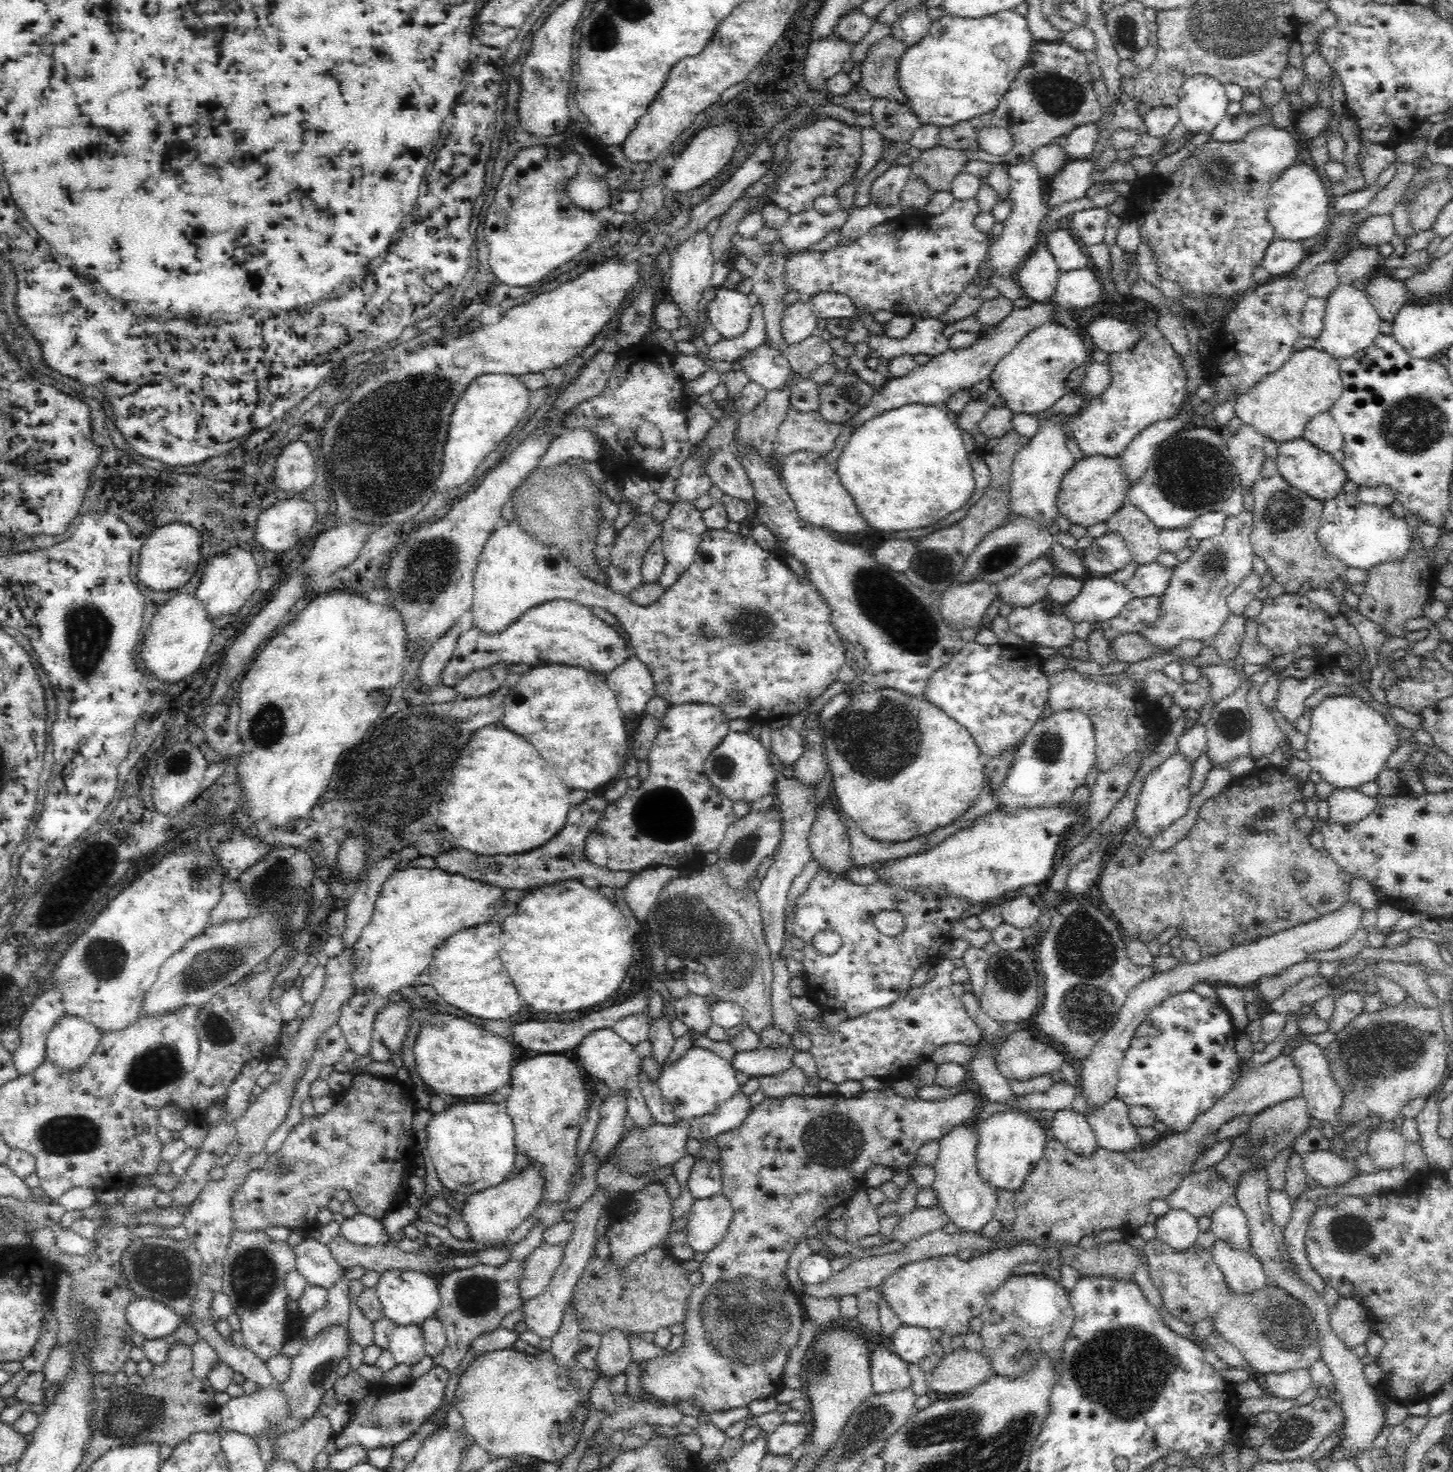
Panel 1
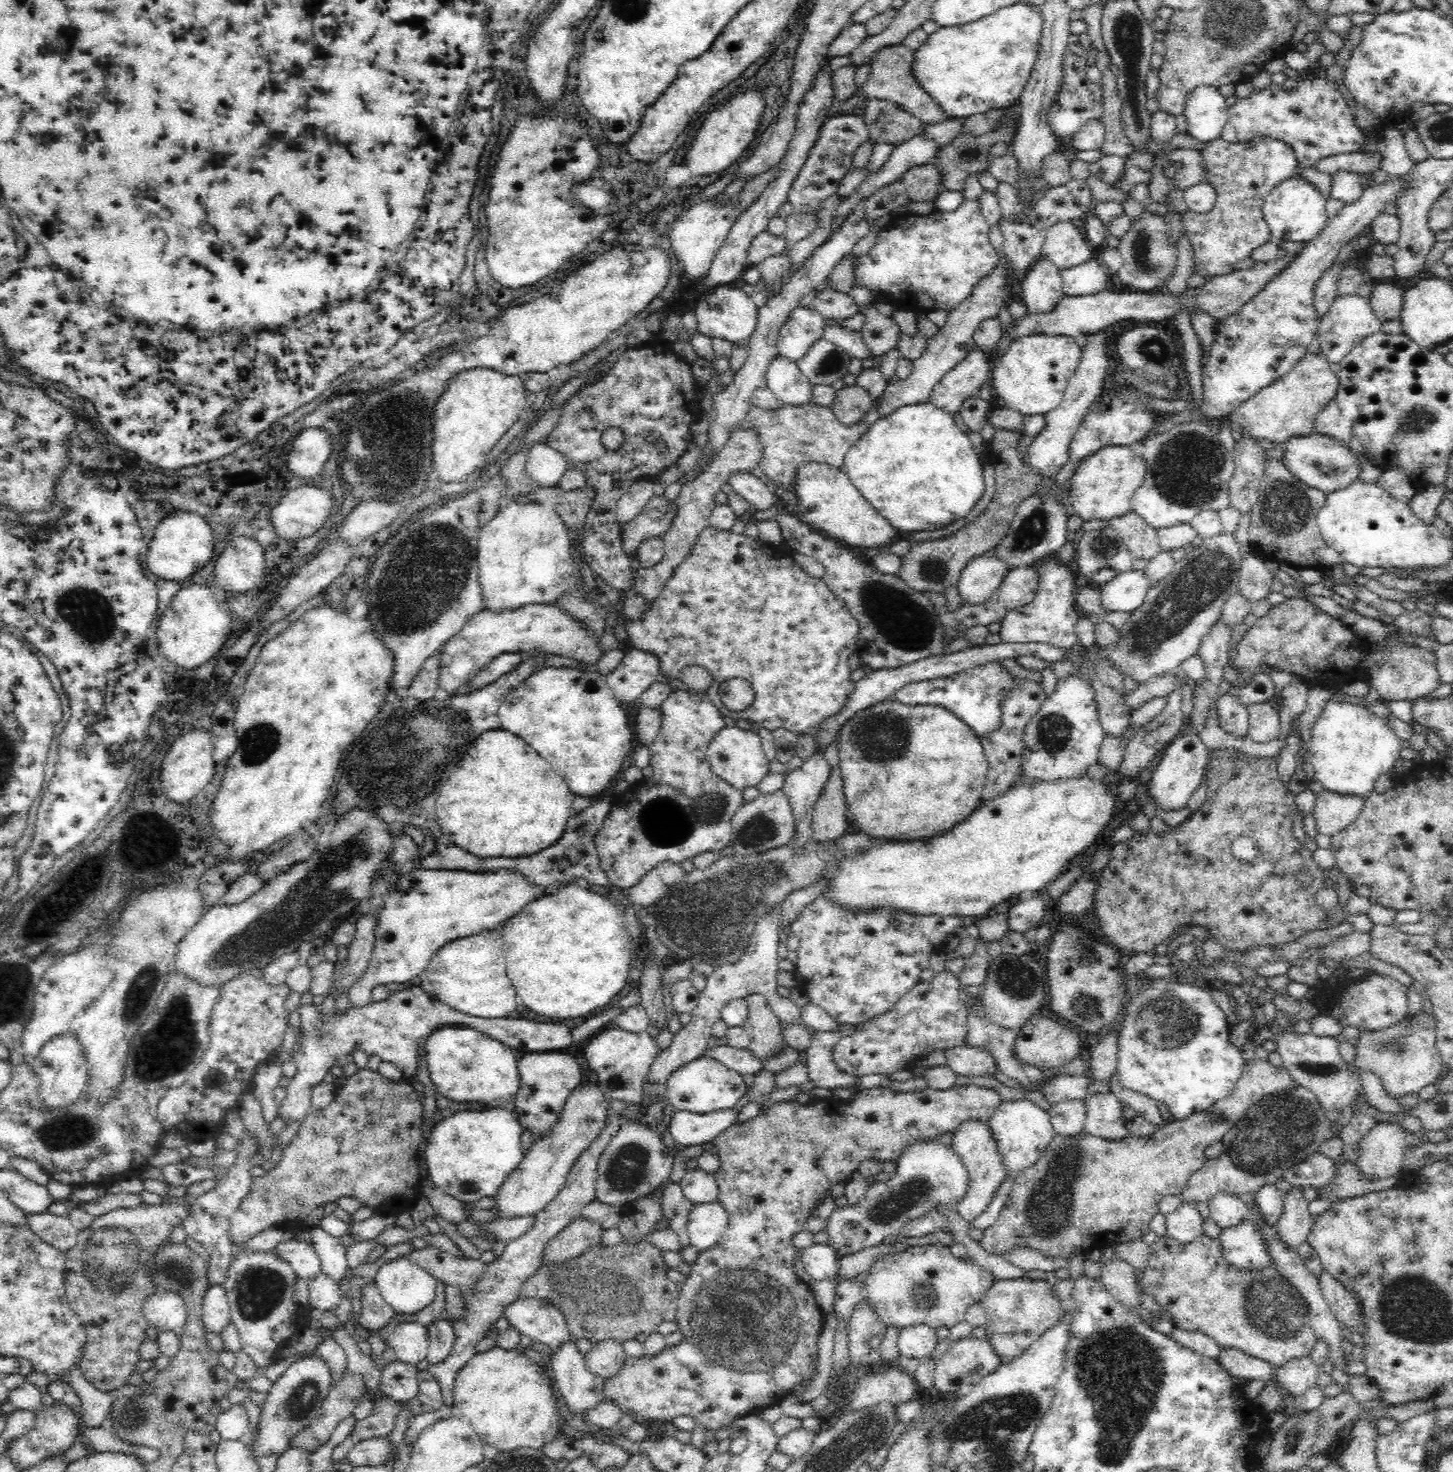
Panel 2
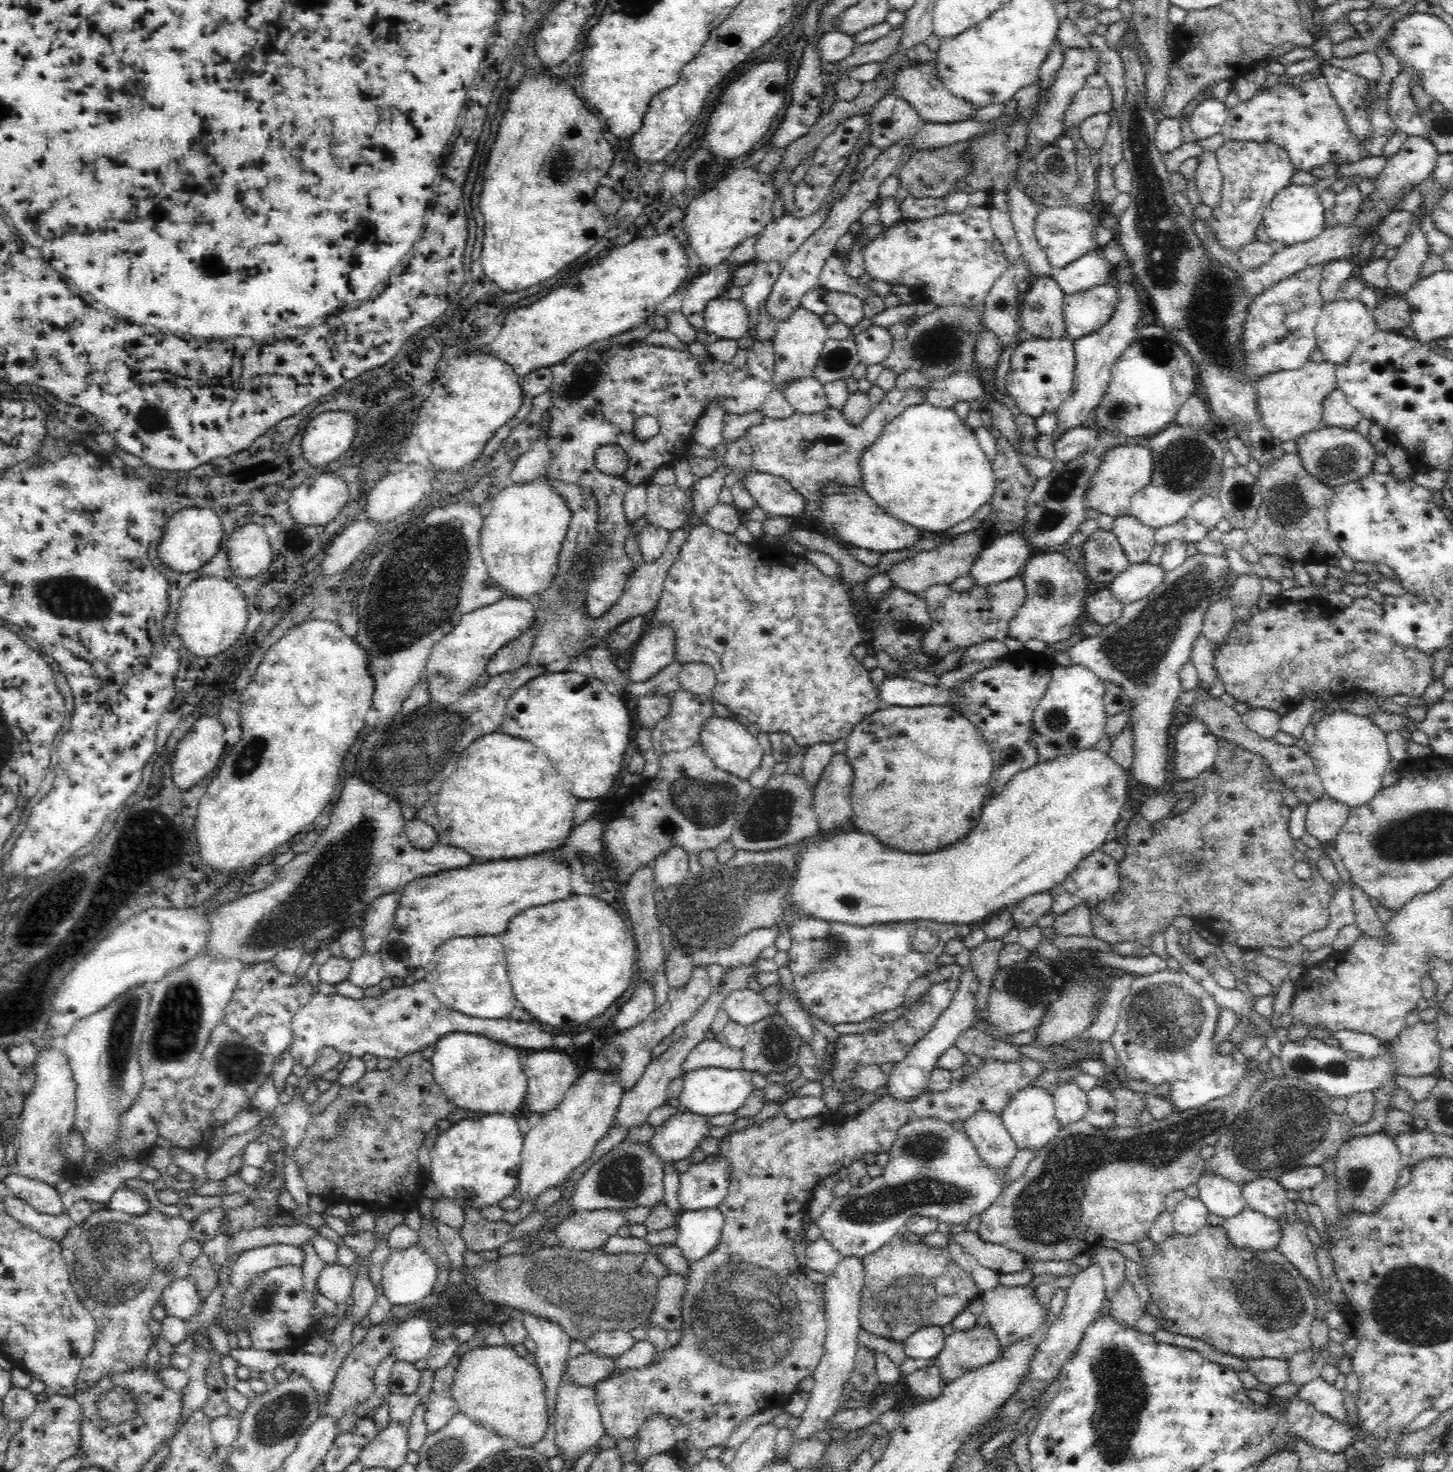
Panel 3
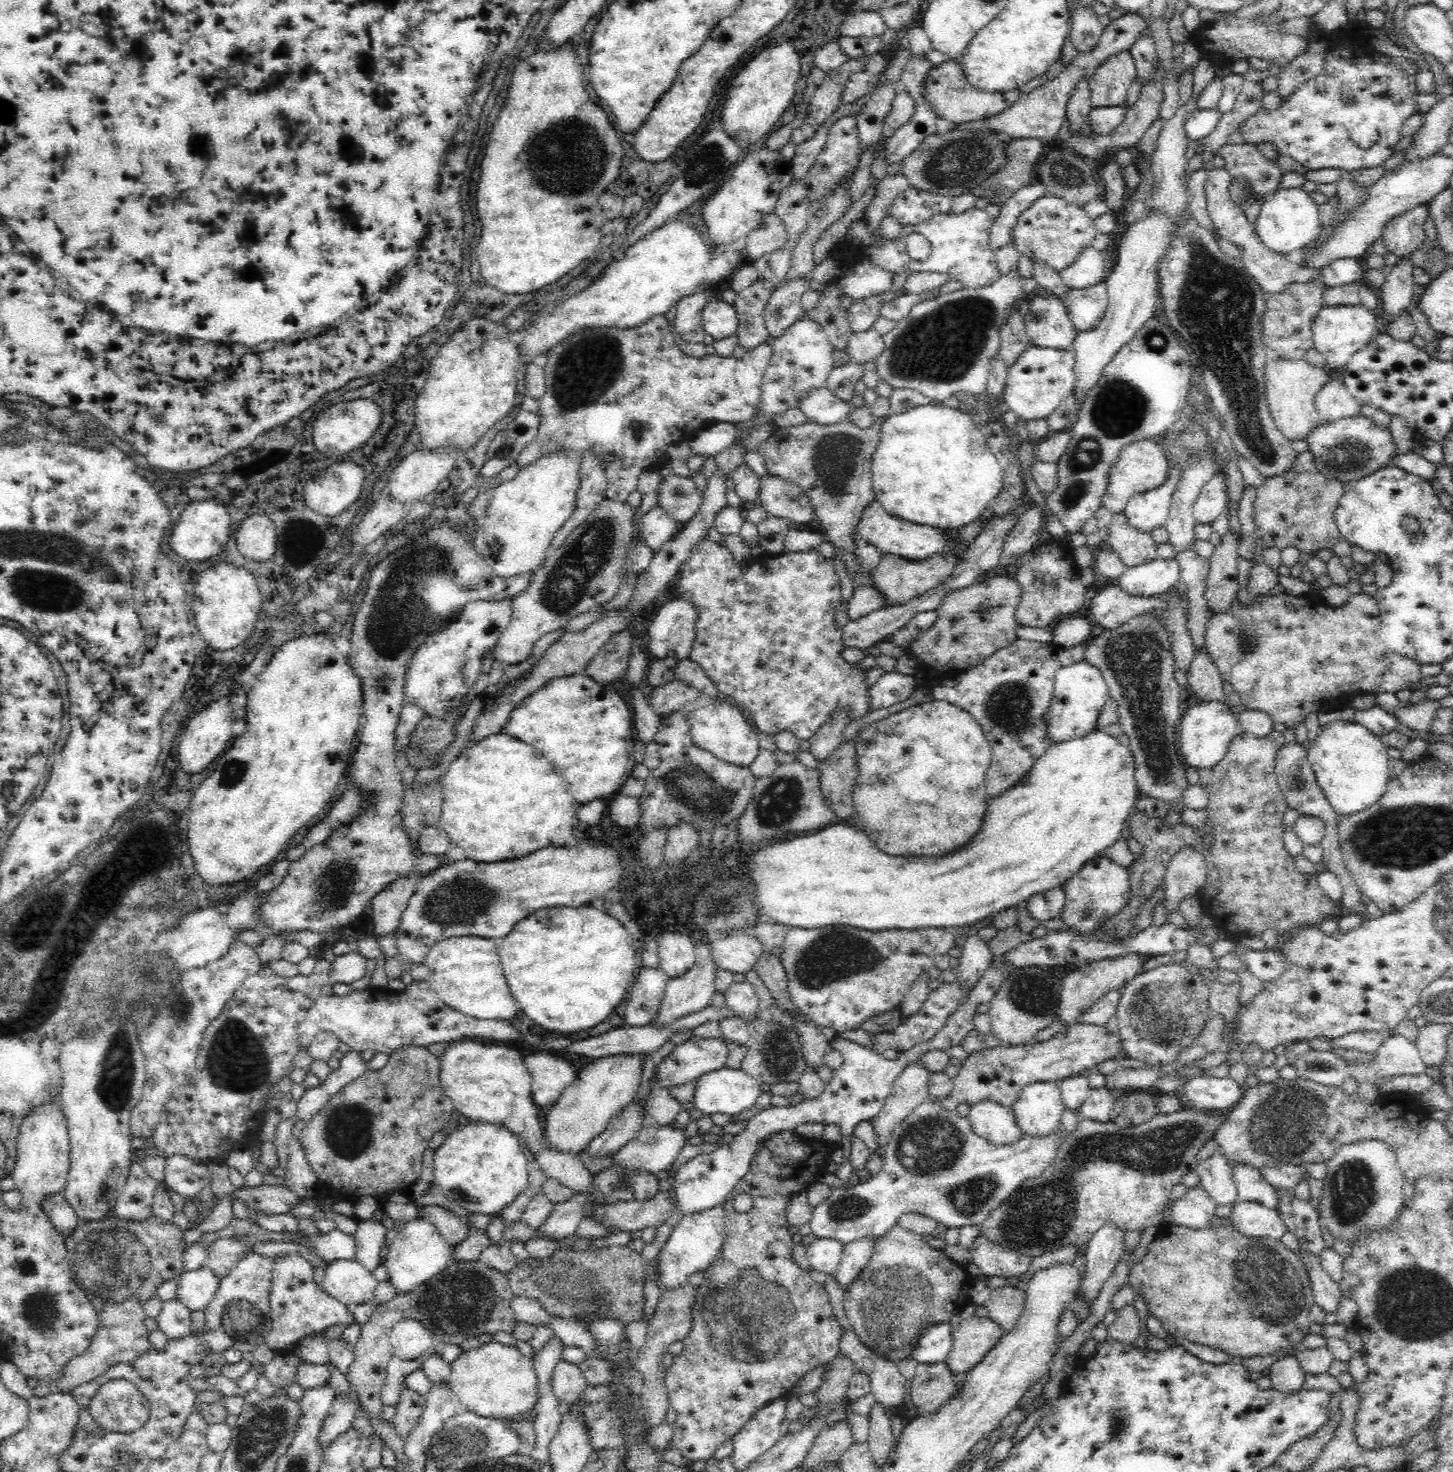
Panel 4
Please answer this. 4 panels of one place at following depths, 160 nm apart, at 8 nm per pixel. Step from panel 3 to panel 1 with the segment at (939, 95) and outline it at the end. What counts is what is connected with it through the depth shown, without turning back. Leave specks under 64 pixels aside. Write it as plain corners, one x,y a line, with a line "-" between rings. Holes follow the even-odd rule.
892,34
885,35
872,46
872,50
868,50
866,58
859,59
861,84
874,99
885,99
900,105
911,102
899,82
899,63
908,47

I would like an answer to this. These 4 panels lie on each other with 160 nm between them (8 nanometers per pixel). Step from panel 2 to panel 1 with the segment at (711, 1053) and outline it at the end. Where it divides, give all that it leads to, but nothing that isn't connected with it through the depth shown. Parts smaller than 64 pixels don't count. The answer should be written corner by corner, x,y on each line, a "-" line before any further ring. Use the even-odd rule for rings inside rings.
763,1049
748,1052
736,1052
732,1056
731,1066
748,1077
772,1076
791,1068
790,1060
796,1054
795,1049

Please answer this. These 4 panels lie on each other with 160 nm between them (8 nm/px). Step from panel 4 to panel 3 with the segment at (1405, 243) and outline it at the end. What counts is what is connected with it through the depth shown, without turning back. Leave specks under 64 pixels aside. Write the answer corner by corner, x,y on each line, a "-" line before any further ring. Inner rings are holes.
1406,210
1393,211
1388,217
1384,217
1375,228
1374,235
1377,240
1392,248
1402,246
1412,230
1415,214

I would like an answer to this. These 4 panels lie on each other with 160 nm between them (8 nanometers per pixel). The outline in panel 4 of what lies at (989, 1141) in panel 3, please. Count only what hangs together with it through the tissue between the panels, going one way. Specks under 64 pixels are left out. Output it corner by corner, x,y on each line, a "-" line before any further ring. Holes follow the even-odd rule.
982,1100
970,1107
968,1119
972,1130
994,1145
1011,1143
1022,1136
1012,1107
993,1100

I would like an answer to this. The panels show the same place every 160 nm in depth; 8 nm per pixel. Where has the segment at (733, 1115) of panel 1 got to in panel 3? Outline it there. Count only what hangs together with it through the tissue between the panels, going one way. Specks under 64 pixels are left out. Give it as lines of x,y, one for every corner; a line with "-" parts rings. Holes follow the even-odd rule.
688,1111
676,1113
661,1126
655,1126
652,1138
645,1142
649,1152
666,1166
688,1158
710,1132
708,1117

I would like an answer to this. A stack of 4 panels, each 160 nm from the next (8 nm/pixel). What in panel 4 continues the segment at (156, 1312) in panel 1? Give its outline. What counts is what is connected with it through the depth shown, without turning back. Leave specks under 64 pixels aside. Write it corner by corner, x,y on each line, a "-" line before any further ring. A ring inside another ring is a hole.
205,1265
192,1271
184,1271
178,1282
175,1298
191,1311
205,1310
218,1292
221,1278

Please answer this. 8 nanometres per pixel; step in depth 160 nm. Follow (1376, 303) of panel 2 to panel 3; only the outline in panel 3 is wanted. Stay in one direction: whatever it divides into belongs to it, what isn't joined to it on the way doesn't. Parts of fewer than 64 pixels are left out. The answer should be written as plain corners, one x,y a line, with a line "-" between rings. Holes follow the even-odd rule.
1385,297
1378,300
1371,312
1378,331
1399,333
1410,326
1410,305
1405,298

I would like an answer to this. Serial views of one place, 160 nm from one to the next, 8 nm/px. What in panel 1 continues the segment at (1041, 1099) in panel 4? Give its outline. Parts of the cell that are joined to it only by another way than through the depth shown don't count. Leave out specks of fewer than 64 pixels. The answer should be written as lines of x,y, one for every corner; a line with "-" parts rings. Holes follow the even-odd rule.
1006,1110
991,1114
976,1123
978,1133
979,1170
982,1179
992,1183
997,1189
1014,1192
1022,1186
1028,1174
1041,1160
1046,1141
1046,1129
1030,1112

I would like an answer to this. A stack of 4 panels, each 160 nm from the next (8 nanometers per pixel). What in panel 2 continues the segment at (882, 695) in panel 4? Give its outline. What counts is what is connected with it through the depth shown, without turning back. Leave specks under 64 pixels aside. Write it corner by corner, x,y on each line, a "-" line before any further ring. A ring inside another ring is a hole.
1002,661
990,662
986,666
970,668
952,677
941,677
930,681
912,682
893,692
894,699
906,706
936,705
951,710
960,720
972,727
976,734
987,733
999,727
1000,707
1004,692
1012,688
1012,674
1002,667

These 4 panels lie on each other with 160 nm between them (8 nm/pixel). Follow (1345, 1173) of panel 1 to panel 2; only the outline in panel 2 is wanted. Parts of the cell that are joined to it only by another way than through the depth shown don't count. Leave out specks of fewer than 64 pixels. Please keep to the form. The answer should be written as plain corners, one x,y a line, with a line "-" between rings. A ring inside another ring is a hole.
1317,1152
1307,1162
1295,1164
1285,1171
1283,1179
1293,1188
1303,1189
1312,1186
1320,1190
1331,1183
1336,1171
1334,1160

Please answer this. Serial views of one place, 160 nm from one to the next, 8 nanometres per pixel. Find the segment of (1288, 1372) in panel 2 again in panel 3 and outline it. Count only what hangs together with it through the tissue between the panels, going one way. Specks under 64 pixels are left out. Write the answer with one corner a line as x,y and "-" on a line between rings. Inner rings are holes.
1312,1346
1309,1349
1295,1352
1288,1361
1290,1361
1290,1381
1300,1386
1320,1377
1320,1372
1326,1365
1324,1356

